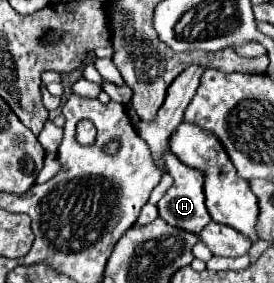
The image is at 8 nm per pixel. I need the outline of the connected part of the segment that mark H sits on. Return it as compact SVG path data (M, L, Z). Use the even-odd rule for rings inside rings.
M165 151L165 163L167 163L167 173L175 179L175 183L167 189L167 193L161 197L161 201L157 203L157 209L159 209L159 217L177 227L177 229L183 229L183 231L189 231L189 233L195 233L199 235L201 229L211 221L209 213L207 213L207 207L205 207L205 195L203 195L203 175L201 171L197 169L191 169L187 165L183 165L179 159L175 159L171 155L171 151Z

